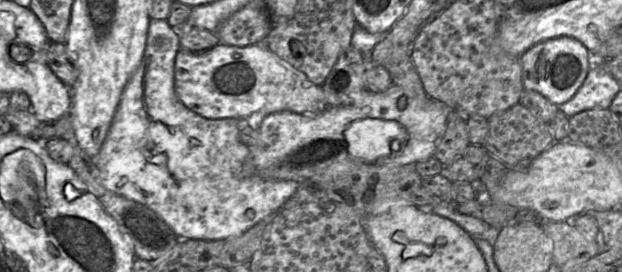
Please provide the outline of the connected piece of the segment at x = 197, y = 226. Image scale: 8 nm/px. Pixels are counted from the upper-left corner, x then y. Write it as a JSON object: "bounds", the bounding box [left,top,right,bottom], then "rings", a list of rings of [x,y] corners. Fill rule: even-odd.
{"bounds":[94,20,299,240],"rings":[[[150,20],[142,62],[123,92],[108,136],[100,153],[94,158],[94,161],[99,169],[102,184],[106,189],[145,205],[154,211],[172,229],[179,240],[219,240],[239,236],[264,218],[278,211],[294,195],[299,182],[295,180],[267,179],[248,172],[249,147],[239,138],[240,119],[207,119],[189,110],[180,102],[174,90],[174,65],[176,55],[181,48],[180,40],[180,34],[166,20]]]}

